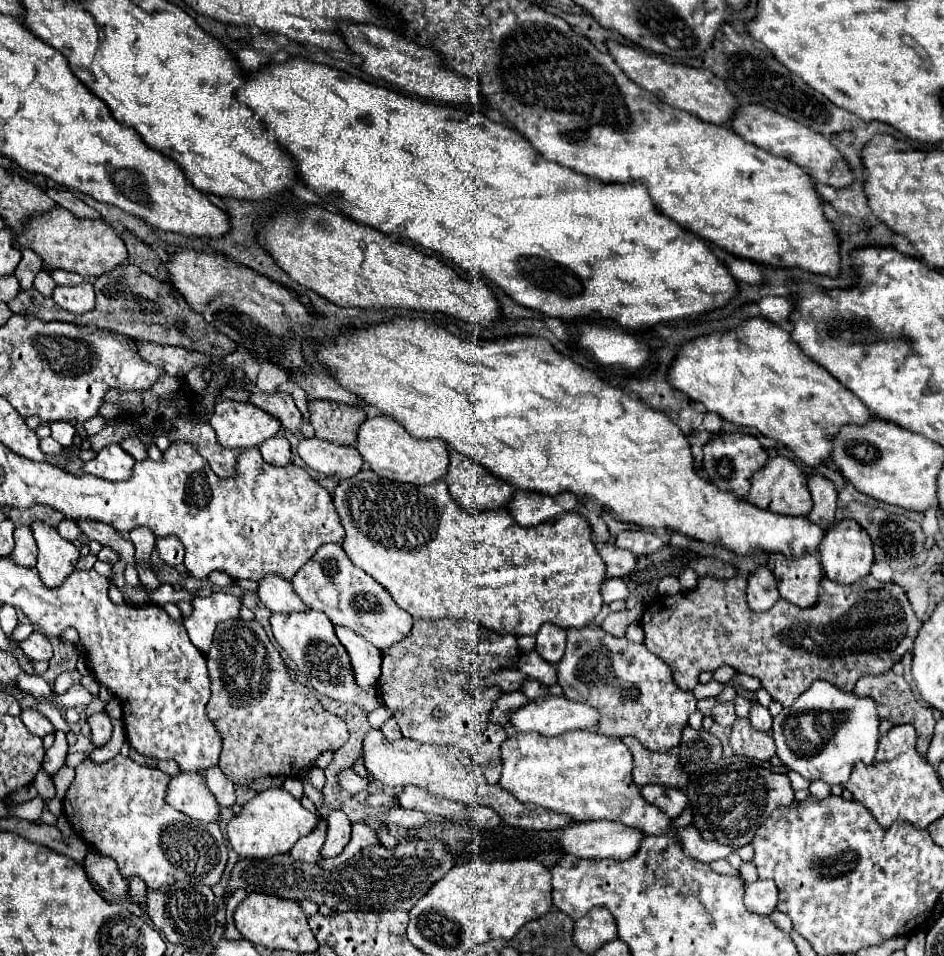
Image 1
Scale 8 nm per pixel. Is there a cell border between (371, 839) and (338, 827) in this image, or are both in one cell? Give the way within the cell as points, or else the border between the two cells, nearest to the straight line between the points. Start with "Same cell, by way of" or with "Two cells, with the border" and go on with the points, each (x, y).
Two cells, with the border (321, 859), (329, 860), (330, 858), (338, 857), (345, 850), (347, 843), (349, 843), (349, 841), (351, 840), (352, 824)

